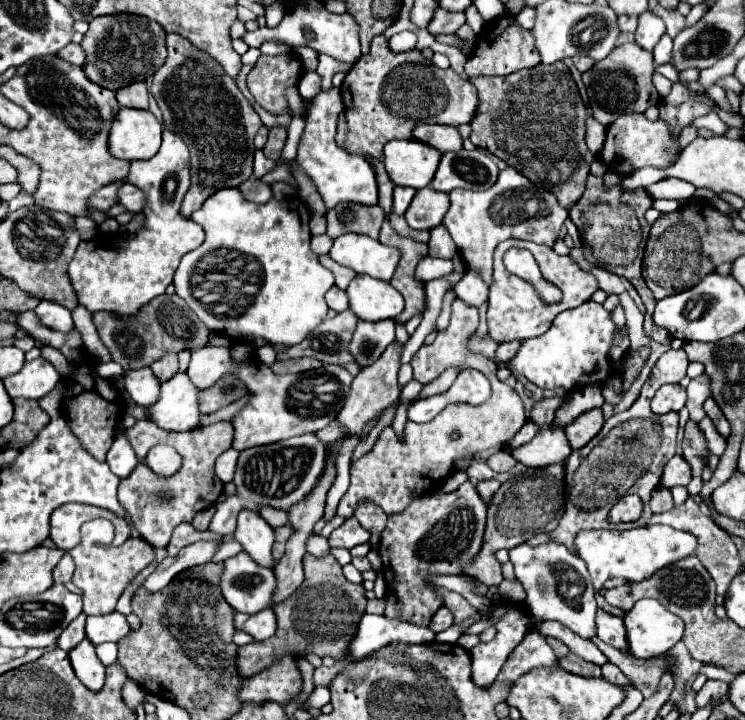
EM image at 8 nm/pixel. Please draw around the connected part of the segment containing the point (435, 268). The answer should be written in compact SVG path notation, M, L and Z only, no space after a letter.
M425 256L425 260L419 260L419 264L417 264L417 268L415 268L415 278L417 278L421 284L427 284L429 280L447 276L447 274L451 274L451 272L453 272L451 260L441 260L441 258Z

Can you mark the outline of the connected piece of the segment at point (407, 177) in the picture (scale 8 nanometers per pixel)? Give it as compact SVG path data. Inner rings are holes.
M391 140L385 146L383 164L397 186L425 188L433 180L441 152L419 140Z

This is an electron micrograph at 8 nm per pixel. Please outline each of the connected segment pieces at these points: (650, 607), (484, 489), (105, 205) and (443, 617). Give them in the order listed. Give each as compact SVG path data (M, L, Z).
M653 598L635 602L623 620L629 652L637 658L660 656L672 649L683 636L683 620Z
M487 480L487 482L479 482L477 484L477 492L479 492L479 496L483 498L483 502L485 504L489 504L491 502L491 496L495 494L495 490L499 490L499 482L495 482L495 480Z
M115 182L115 184L107 184L103 186L99 192L95 192L91 196L91 206L95 206L97 210L109 210L111 206L115 206L117 200L117 192L123 186L123 182Z
M441 606L441 608L437 610L437 614L431 618L429 628L431 628L433 632L441 632L441 630L447 630L451 624L453 624L453 614L451 614L445 606Z

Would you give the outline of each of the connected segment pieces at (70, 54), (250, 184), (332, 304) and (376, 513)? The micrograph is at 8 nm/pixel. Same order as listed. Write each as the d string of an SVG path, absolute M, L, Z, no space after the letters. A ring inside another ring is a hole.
M67 44L67 46L59 52L59 56L61 56L63 60L75 64L75 66L83 66L83 64L85 64L85 52L83 52L83 48L81 48L79 44Z
M249 178L247 182L243 182L239 186L239 190L243 192L243 196L251 202L269 202L273 198L273 192L271 192L271 186L255 180L255 178Z
M331 286L331 288L329 288L329 292L325 294L325 300L327 300L329 308L333 308L335 312L343 312L343 310L349 308L345 290L341 290L341 288L337 288L337 286Z
M363 502L355 508L355 518L371 534L381 534L387 524L387 514L379 506L373 506L369 502Z

